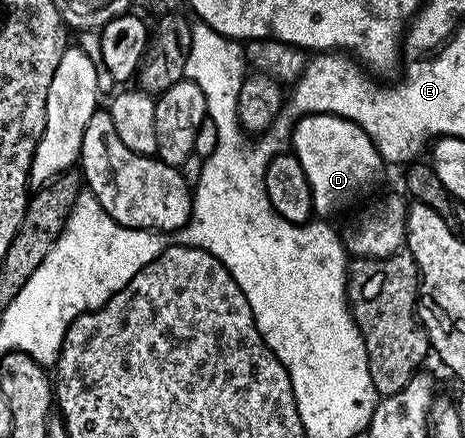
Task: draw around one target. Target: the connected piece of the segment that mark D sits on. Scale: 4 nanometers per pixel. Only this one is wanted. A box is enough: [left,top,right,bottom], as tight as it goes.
[292,114,384,215]

